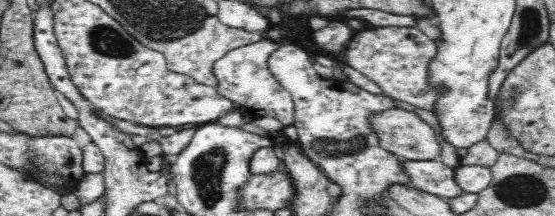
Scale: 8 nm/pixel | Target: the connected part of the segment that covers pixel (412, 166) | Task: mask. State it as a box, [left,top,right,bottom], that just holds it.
[400,159,464,198]

